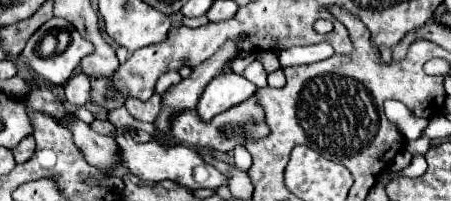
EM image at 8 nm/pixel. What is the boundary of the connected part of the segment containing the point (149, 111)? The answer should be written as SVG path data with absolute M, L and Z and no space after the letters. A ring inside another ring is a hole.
M153 94L147 102L141 102L141 100L135 100L135 98L127 96L123 104L129 110L129 114L135 114L137 120L155 122L157 116L161 114L161 102L163 102L163 96L161 94Z

